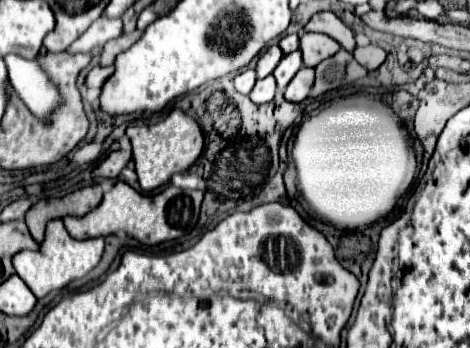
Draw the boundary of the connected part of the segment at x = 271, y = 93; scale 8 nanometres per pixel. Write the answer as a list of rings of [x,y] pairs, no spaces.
[[[267,75],[265,79],[257,79],[257,83],[255,83],[253,91],[249,93],[249,97],[251,97],[253,103],[261,105],[261,103],[267,103],[267,101],[271,101],[275,97],[275,89],[277,87],[275,87],[273,75]]]

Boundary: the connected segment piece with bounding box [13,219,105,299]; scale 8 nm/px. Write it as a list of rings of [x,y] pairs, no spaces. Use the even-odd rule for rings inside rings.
[[[53,219],[53,221],[47,223],[45,239],[41,243],[41,249],[39,251],[19,251],[13,257],[13,267],[15,267],[17,275],[29,285],[29,289],[33,291],[33,295],[37,299],[41,299],[49,291],[61,289],[69,281],[85,277],[99,263],[99,259],[103,255],[103,245],[105,245],[103,237],[83,239],[83,241],[69,237],[63,221],[61,219]]]

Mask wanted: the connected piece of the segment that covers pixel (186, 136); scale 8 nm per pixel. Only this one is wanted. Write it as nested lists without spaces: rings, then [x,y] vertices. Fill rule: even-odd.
[[[173,109],[167,119],[155,125],[131,125],[127,127],[127,137],[133,145],[135,171],[139,175],[139,185],[143,191],[153,191],[161,185],[167,185],[173,173],[189,169],[203,151],[203,131],[193,117],[181,109]]]

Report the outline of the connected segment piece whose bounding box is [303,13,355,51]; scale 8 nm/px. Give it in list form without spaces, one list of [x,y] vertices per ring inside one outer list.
[[[315,13],[303,27],[303,31],[313,31],[313,33],[325,33],[333,37],[343,49],[353,51],[355,47],[355,37],[353,31],[335,15],[335,13]]]

